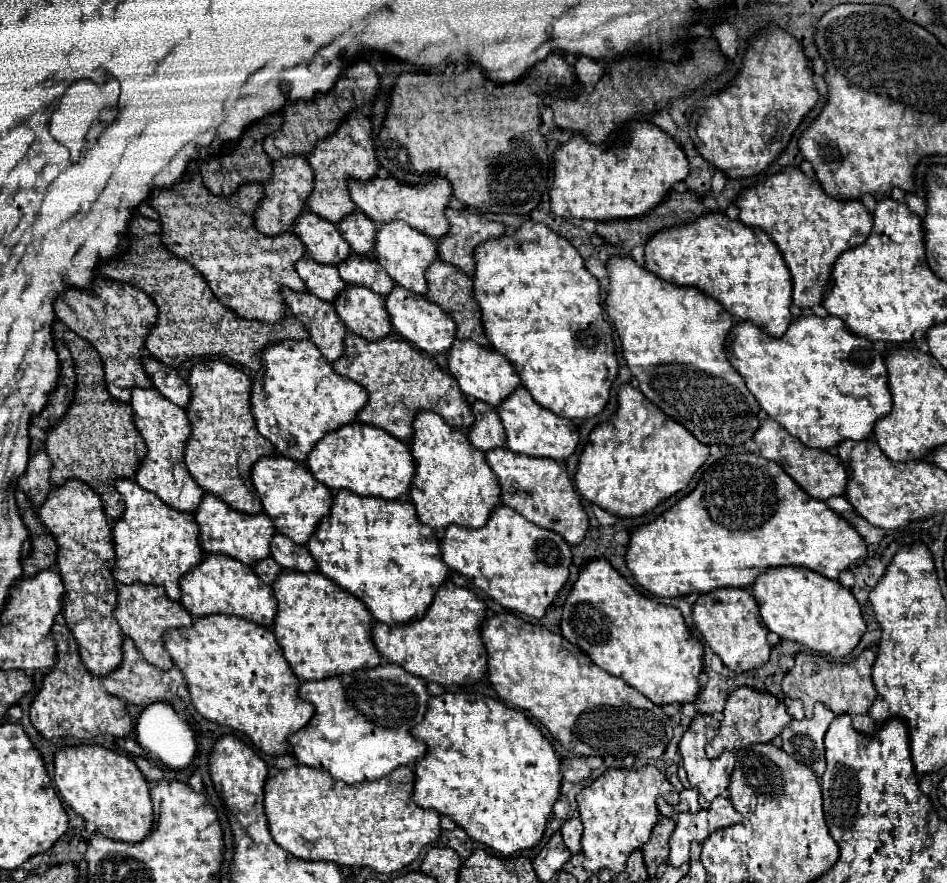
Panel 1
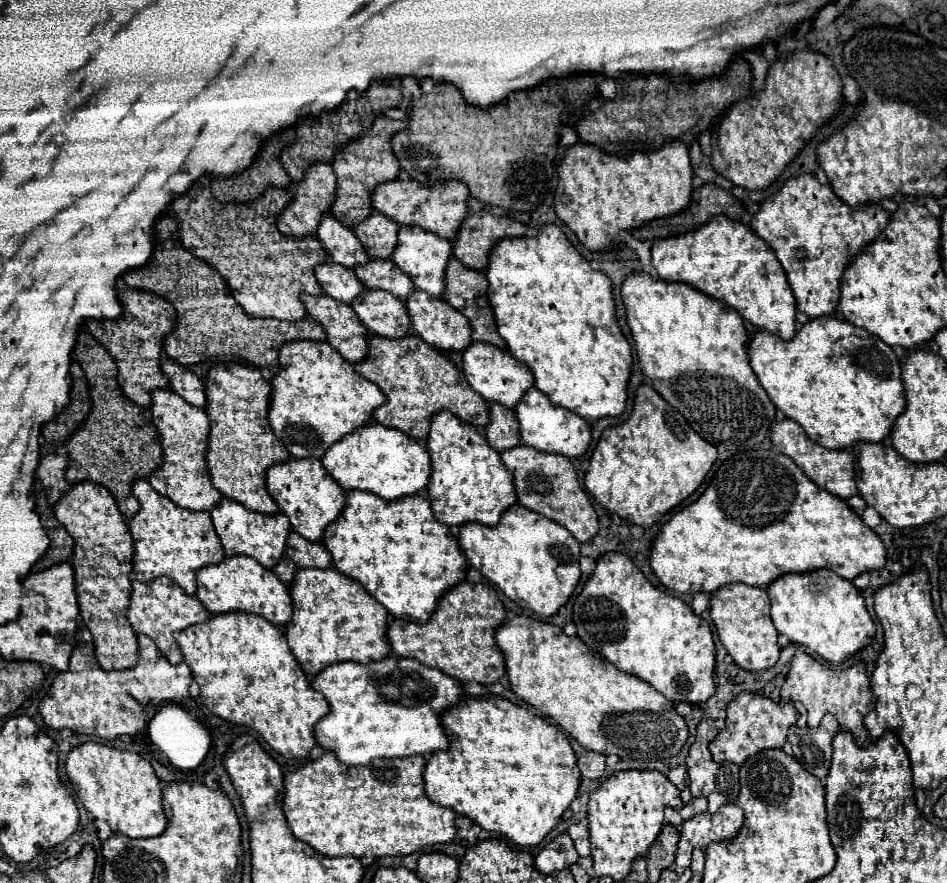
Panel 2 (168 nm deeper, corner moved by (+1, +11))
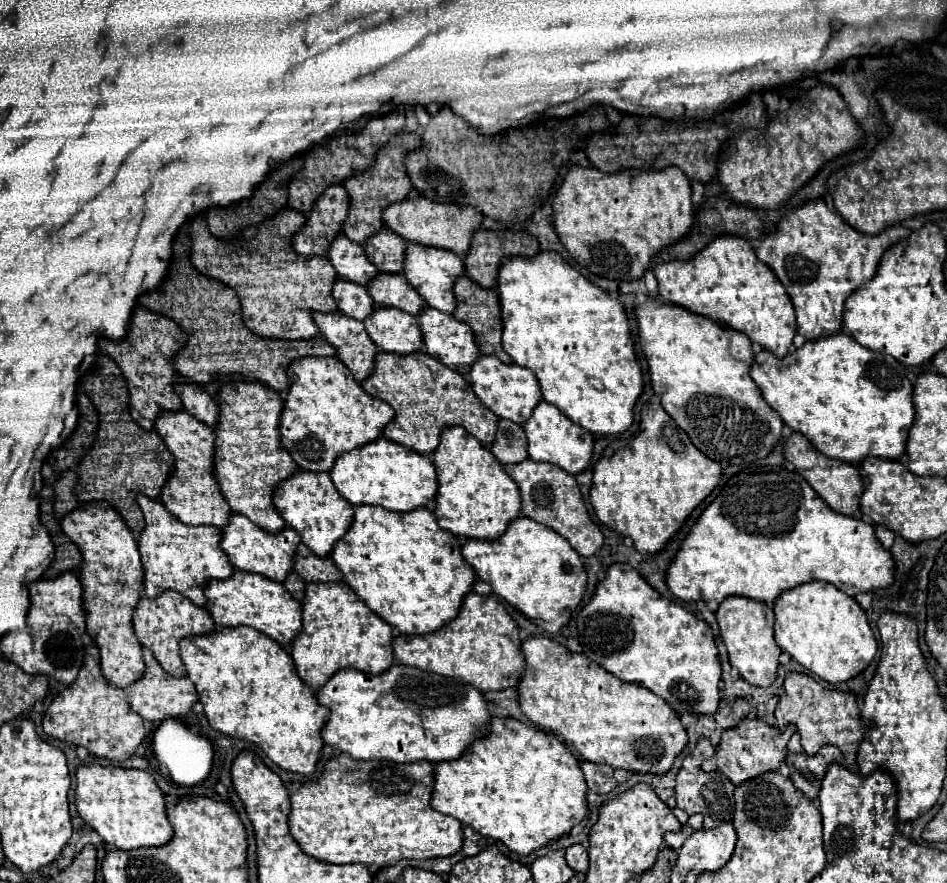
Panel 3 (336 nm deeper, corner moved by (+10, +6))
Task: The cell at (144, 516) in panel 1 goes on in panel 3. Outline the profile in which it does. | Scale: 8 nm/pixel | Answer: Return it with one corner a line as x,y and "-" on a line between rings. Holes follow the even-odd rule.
143,493
137,495
137,505
145,515
145,529
139,535
139,553
143,563
143,595
157,597
171,589
191,599
197,607
205,605
203,585
209,579
227,579
235,569
229,567
229,559
219,549
219,527
193,527
173,517
159,499
149,499

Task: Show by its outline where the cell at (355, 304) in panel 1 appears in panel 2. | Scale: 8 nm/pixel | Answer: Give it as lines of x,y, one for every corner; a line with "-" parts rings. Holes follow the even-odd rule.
366,290
352,308
374,336
404,338
412,330
406,304
390,292

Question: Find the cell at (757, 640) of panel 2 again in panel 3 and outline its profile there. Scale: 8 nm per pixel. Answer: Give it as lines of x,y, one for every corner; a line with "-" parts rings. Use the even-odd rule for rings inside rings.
727,597
717,613
717,625
719,625
719,637
729,653
729,663
739,669
741,677
759,687
769,687
777,677
779,667
779,655
781,649
777,647
773,639
773,609
761,601
753,601
749,597

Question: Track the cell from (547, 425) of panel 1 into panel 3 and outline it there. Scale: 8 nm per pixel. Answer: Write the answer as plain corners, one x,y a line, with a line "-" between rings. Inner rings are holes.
539,401
539,405
533,409
531,417
523,425
525,437
529,441
527,453
533,461
547,461
553,463
567,473
579,473
589,465
591,453
593,453
593,435
587,429
581,429
569,417
565,417
555,405
549,405
547,401

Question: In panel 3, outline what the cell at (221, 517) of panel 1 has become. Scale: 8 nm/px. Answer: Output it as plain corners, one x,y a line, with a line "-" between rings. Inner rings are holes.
231,513
229,523
221,529
221,543
219,545
235,569
259,573
271,581
281,583
281,581
285,581
289,571
293,569
293,553
295,553
295,547
299,545
299,541
301,541
299,535
291,527
285,527
277,533
269,533
269,531
259,529
245,515

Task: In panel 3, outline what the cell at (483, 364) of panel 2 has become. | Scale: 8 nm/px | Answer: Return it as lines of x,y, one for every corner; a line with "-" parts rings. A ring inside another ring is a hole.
481,355
469,371
469,385
473,389
473,393
479,397
479,401
491,409
497,417
505,417
511,419
515,423
525,423
527,417
531,417
533,405
537,405
541,401
541,389
539,389
539,381
537,377
525,369
519,367
515,363
505,365
501,363
497,357
493,355

